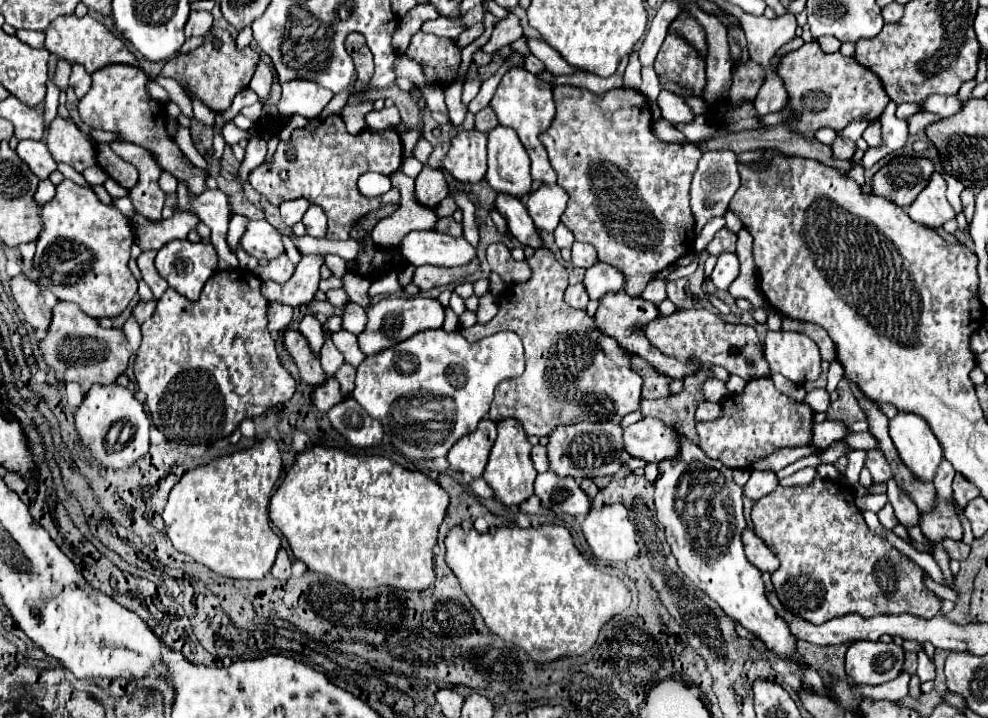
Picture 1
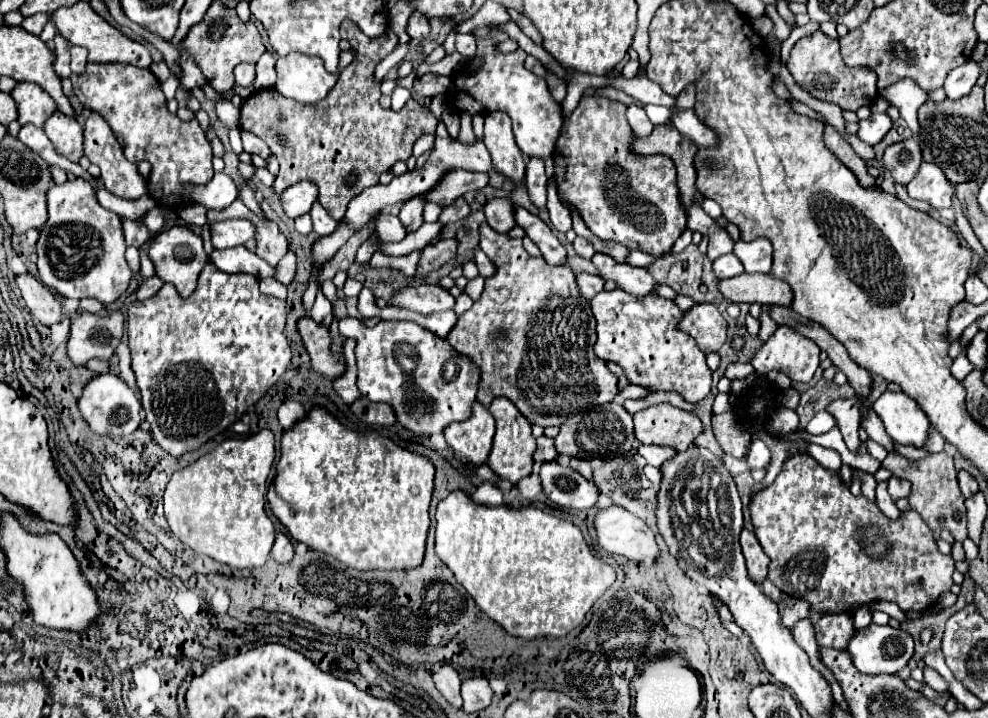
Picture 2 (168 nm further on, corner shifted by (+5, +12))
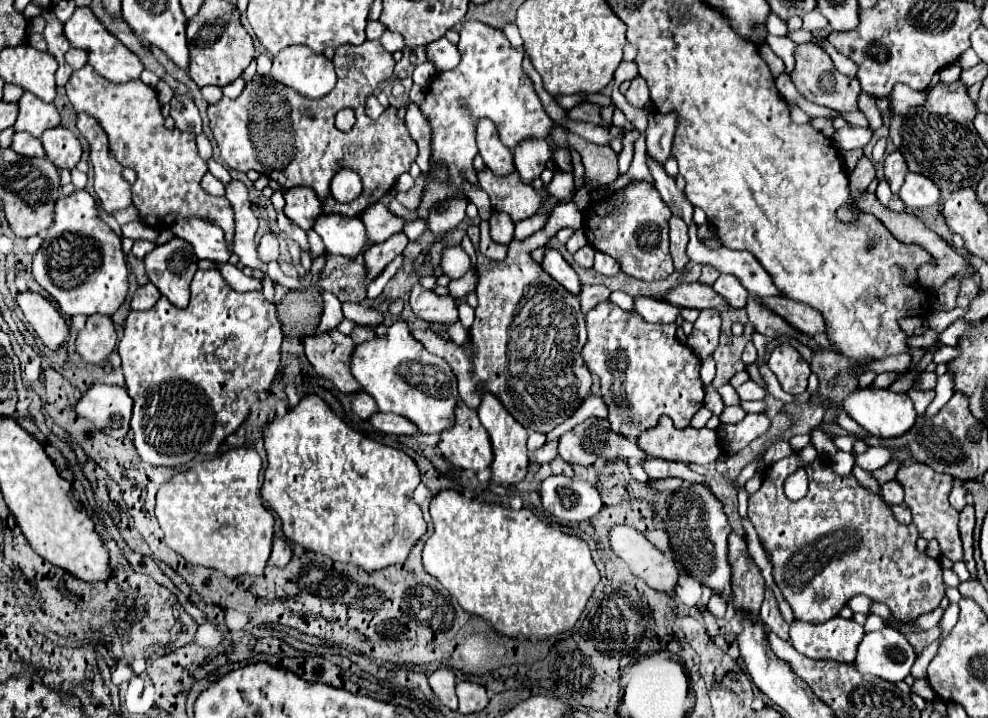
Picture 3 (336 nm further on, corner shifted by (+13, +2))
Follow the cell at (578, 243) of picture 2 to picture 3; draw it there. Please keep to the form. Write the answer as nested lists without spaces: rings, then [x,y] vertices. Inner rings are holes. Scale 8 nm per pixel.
[[[585,245],[573,257],[581,267],[593,267],[593,255],[595,255],[595,249],[591,245]]]

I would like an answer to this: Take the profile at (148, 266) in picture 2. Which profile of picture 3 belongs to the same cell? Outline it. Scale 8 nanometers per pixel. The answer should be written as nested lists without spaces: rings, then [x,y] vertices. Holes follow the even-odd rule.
[[[137,240],[134,242],[131,251],[136,257],[144,258],[147,253],[151,252],[155,248],[155,246],[155,242],[150,242],[148,240]]]

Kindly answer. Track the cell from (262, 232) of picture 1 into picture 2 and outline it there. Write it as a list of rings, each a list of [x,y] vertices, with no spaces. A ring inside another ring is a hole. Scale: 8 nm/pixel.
[[[229,219],[229,221],[219,221],[211,225],[213,231],[213,247],[215,249],[227,249],[227,247],[237,247],[247,243],[249,239],[257,237],[257,227],[249,219]]]

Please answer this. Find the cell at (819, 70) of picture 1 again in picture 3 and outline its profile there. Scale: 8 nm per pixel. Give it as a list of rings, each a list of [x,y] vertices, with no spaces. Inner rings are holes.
[[[805,43],[805,45],[797,45],[795,49],[795,71],[791,73],[791,79],[797,87],[797,91],[811,103],[847,113],[847,111],[857,111],[857,95],[861,93],[859,81],[851,79],[847,75],[841,75],[831,57],[815,43]]]

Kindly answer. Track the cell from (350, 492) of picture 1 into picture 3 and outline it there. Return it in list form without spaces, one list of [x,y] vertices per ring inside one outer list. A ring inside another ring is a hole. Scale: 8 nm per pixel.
[[[305,395],[295,407],[291,407],[283,417],[275,417],[271,419],[265,427],[263,427],[263,443],[265,443],[265,451],[267,451],[267,469],[265,469],[265,481],[261,487],[261,497],[267,501],[267,505],[281,517],[283,521],[283,531],[285,537],[297,545],[301,545],[303,549],[309,551],[317,551],[317,553],[325,553],[327,557],[331,557],[333,561],[341,561],[341,563],[355,563],[367,571],[375,571],[375,569],[383,569],[387,565],[395,565],[395,563],[403,563],[411,551],[411,547],[415,545],[415,541],[425,533],[427,523],[421,515],[419,505],[413,501],[413,491],[419,485],[419,469],[415,465],[415,461],[393,447],[381,445],[365,435],[361,435],[359,431],[355,431],[353,427],[349,427],[341,417],[337,417],[331,407],[317,395]]]

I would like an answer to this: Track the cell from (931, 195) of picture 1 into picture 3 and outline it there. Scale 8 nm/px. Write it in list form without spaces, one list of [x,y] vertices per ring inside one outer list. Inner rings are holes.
[[[909,173],[905,177],[903,187],[899,189],[899,197],[907,207],[933,207],[939,203],[939,189],[923,175]]]

